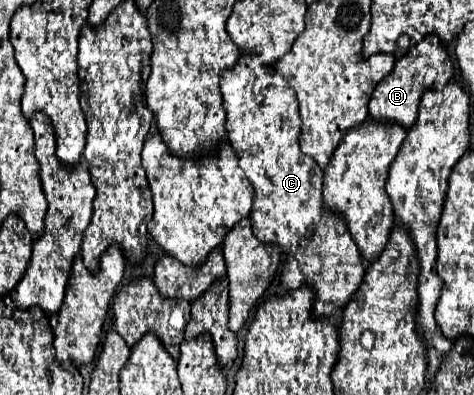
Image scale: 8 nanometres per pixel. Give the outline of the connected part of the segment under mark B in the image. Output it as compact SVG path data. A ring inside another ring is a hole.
M427 35L407 55L397 59L393 71L375 87L369 103L369 115L379 123L397 123L403 129L409 129L417 121L417 109L423 93L435 87L435 81L439 81L439 87L445 87L451 81L451 77L453 77L453 63L445 47L437 39L437 35Z

